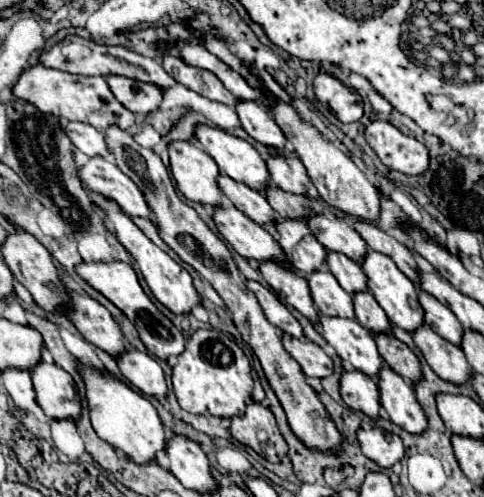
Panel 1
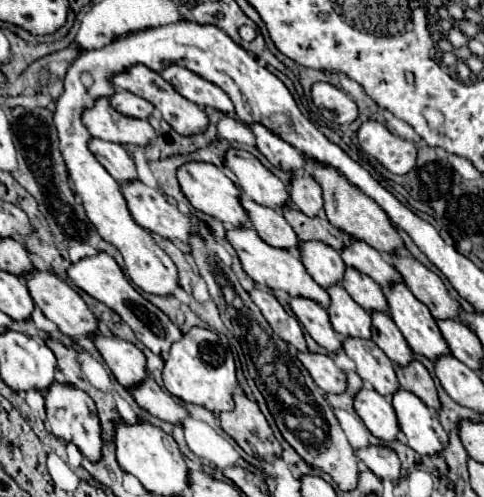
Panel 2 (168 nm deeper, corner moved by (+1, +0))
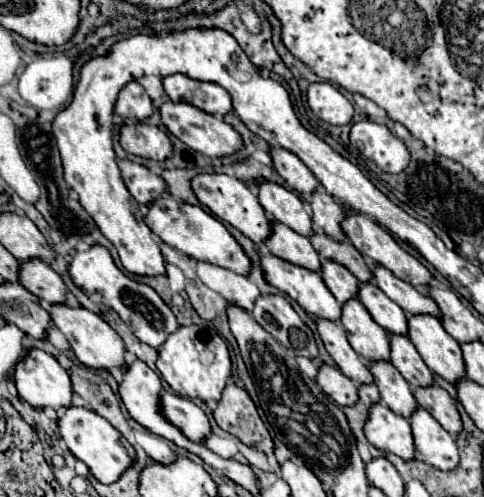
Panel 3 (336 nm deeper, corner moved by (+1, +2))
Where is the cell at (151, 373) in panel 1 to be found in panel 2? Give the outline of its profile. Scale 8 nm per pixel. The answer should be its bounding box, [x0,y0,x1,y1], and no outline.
[131,377,187,423]

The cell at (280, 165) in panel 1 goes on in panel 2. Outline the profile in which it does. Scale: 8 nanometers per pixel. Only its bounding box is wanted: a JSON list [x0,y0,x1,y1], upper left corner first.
[289,175,323,217]

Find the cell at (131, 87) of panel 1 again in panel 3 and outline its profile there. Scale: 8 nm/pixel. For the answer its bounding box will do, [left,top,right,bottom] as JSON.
[115,81,153,121]

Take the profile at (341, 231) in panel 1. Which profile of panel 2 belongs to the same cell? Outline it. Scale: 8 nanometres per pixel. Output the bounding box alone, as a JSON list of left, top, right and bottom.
[339,239,399,287]

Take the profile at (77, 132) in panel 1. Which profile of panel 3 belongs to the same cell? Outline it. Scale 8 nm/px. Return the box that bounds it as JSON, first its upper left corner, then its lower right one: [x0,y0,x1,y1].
[119,159,167,207]

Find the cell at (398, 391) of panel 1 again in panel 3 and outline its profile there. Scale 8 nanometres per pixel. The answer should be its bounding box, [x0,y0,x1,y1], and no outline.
[411,409,459,471]

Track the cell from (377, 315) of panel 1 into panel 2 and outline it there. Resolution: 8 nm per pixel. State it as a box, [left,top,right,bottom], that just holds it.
[371,311,413,365]

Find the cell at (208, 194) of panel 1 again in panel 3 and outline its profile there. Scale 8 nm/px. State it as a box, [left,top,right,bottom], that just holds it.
[191,173,271,243]

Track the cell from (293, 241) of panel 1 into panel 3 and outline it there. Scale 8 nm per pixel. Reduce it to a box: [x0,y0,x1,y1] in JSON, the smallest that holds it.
[321,261,359,303]

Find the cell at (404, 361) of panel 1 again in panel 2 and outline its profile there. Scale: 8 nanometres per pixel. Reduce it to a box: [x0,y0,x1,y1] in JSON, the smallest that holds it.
[395,359,439,409]

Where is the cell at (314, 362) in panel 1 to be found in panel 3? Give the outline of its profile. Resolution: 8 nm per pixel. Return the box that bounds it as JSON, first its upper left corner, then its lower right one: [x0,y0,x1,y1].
[317,365,359,407]

